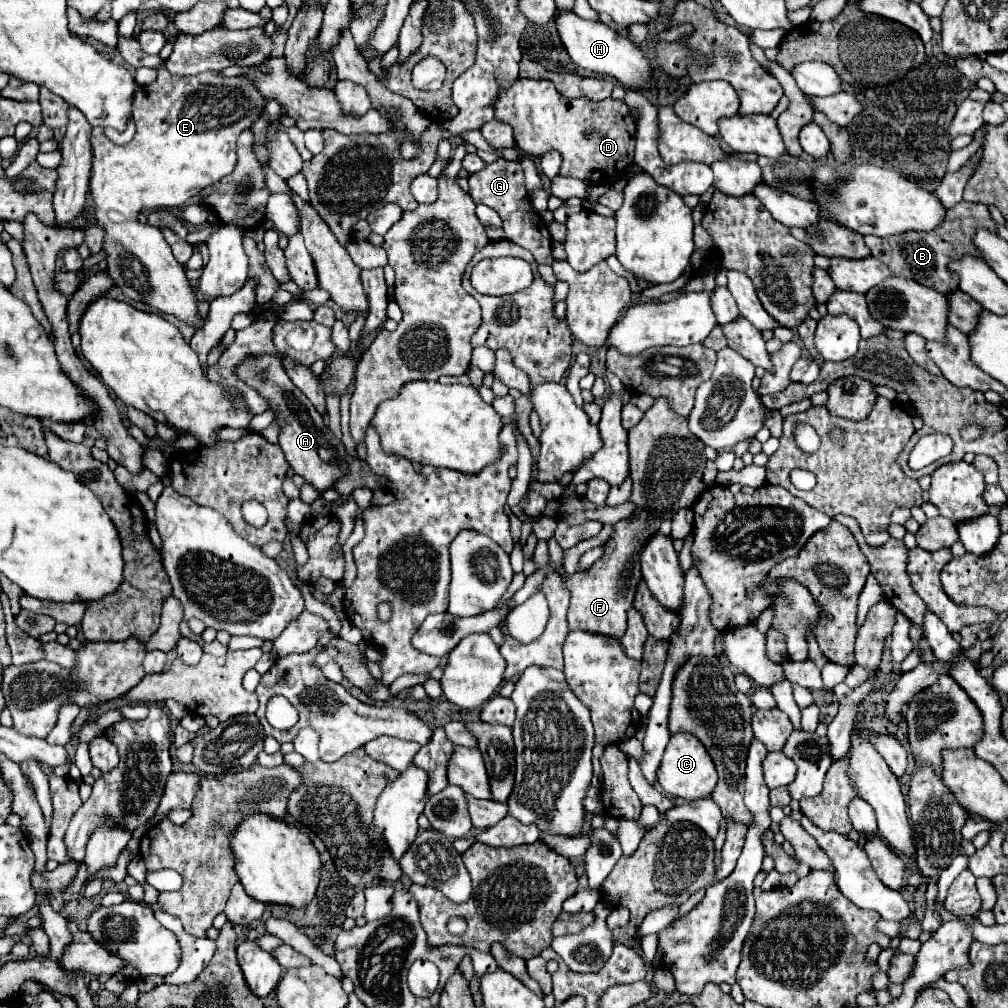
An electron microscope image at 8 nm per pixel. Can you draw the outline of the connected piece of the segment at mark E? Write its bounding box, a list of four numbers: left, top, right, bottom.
[91,42,267,328]

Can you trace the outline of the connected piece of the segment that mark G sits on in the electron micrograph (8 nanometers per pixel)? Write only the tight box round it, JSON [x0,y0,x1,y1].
[469,158,555,266]

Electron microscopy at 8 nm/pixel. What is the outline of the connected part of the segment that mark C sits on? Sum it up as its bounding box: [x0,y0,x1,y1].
[657,732,717,800]

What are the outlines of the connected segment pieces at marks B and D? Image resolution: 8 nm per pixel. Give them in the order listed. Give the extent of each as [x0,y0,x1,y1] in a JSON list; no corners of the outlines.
[[865,200,997,294],[495,80,637,184]]

